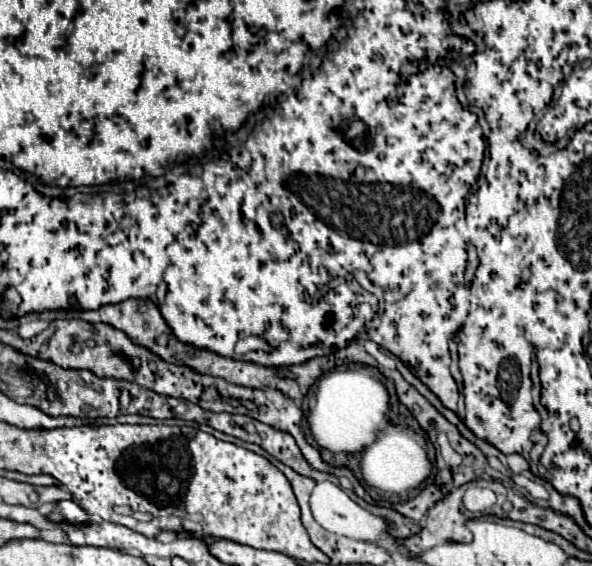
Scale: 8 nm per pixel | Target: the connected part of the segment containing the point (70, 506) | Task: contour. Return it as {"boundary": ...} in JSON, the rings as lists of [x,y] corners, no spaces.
{"boundary":[[[70,499],[60,501],[60,503],[56,505],[56,509],[54,509],[48,517],[54,519],[54,521],[66,519],[66,521],[70,521],[70,523],[86,523],[86,519],[90,519],[90,515],[88,515],[86,511],[82,511],[82,509],[78,507],[78,503],[74,503],[74,501],[70,501]]]}

